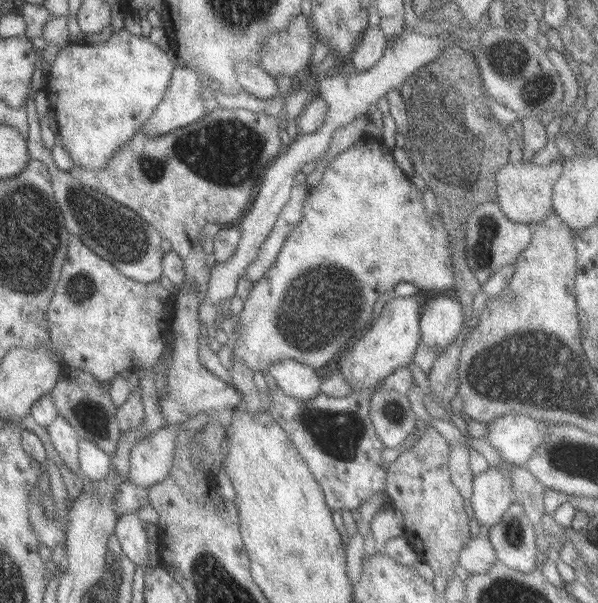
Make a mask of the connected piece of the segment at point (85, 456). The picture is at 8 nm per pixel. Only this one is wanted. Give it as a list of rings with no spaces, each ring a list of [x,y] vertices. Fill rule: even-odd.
[[[79,438],[78,469],[91,482],[97,482],[106,476],[110,466],[110,456],[101,451],[94,443]]]

